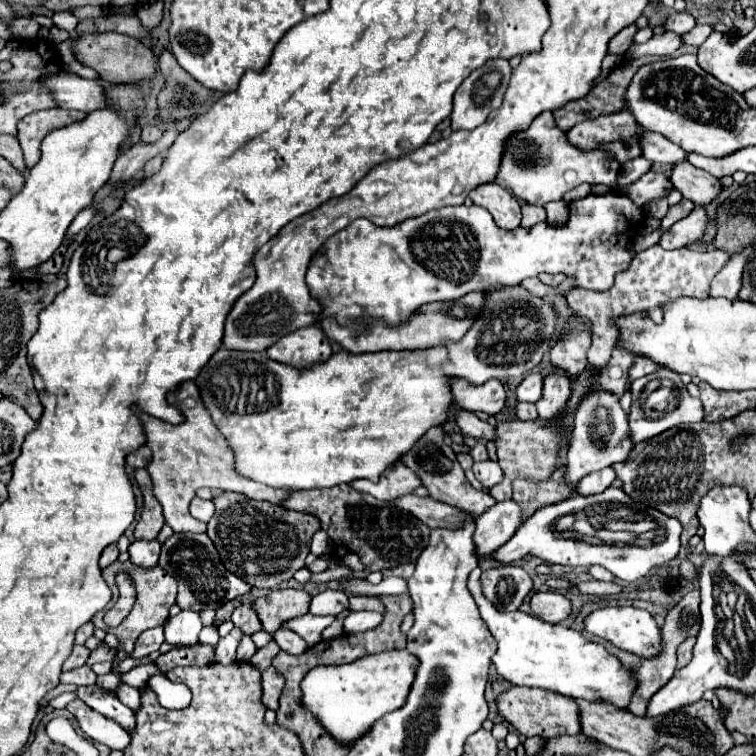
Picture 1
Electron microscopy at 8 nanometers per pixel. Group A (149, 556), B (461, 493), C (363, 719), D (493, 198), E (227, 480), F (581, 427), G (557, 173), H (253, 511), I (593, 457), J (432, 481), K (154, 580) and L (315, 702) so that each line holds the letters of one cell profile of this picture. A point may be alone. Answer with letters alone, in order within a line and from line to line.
A
B J
C L
D
E
F I
G
H
K

